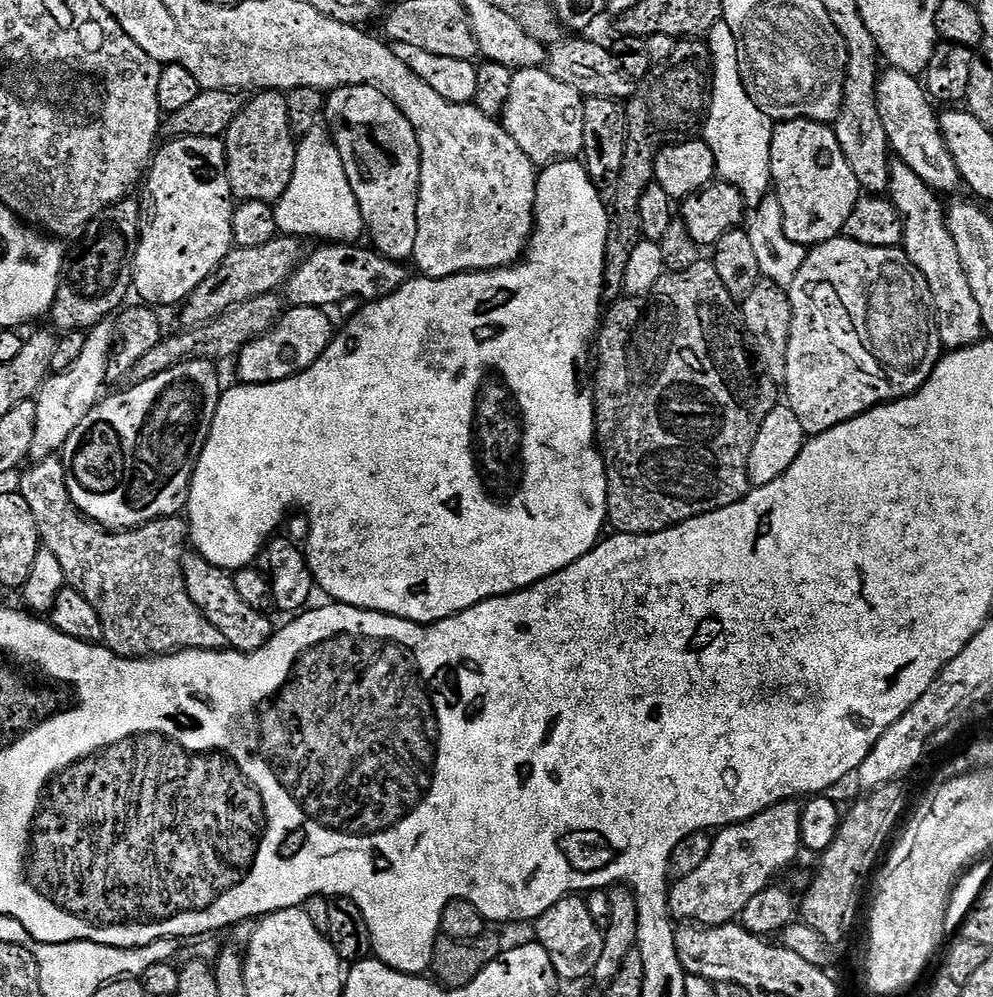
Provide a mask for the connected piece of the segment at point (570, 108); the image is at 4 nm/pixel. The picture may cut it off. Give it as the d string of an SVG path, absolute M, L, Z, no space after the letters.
M543 67L521 68L513 71L510 96L506 100L502 113L504 128L518 142L522 154L530 157L533 164L547 166L558 160L570 160L579 157L584 150L584 102L578 90L566 86L566 82L558 82Z

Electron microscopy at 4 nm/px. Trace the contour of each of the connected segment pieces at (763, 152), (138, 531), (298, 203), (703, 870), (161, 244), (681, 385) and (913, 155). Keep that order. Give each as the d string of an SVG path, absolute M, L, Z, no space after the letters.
M724 21L716 23L708 33L706 43L712 54L712 100L702 128L702 138L714 151L717 175L739 190L747 207L757 206L747 217L746 231L754 245L761 277L767 283L786 290L794 282L798 270L802 270L802 262L806 262L809 249L786 238L782 202L778 202L774 194L765 198L772 182L770 142L774 126L746 92L738 66L737 40L729 24Z
M59 455L35 461L31 466L33 468L21 478L18 491L22 498L26 498L26 502L30 502L30 510L34 510L34 522L38 522L43 547L53 551L58 558L67 587L78 590L78 594L82 594L82 598L86 598L86 602L94 606L98 618L102 618L103 643L114 655L151 658L170 656L173 652L219 652L228 648L226 638L222 638L218 626L211 624L202 610L198 610L198 606L190 602L190 594L186 594L184 544L186 548L190 540L187 519L167 516L161 520L152 520L140 528L102 528L79 512L70 498L70 490L64 481L64 462Z
M323 127L311 128L296 145L294 178L290 178L286 194L274 204L276 226L286 236L317 236L320 242L356 244L359 236L363 237L366 232L364 219L358 210L358 198L354 198L354 190L350 190L342 154L338 154L331 131Z
M784 800L781 804L770 806L754 818L743 820L741 824L729 824L728 827L719 829L712 836L710 855L694 874L686 874L686 878L675 881L671 885L668 894L668 905L673 917L680 922L695 922L705 928L717 928L723 924L730 924L739 921L742 910L750 903L750 898L754 894L761 892L763 888L769 887L772 880L783 868L791 869L796 863L796 855L802 852L800 835L802 826L800 825L801 805L796 800Z
M182 136L179 138L172 138L167 141L168 145L161 147L159 151L153 155L151 165L146 173L146 185L148 184L148 204L146 200L146 208L152 211L152 221L141 223L140 226L140 244L136 247L136 265L132 268L132 287L134 289L135 295L140 295L145 305L148 306L161 306L160 304L176 304L175 306L183 305L184 301L187 300L188 296L192 291L195 290L202 282L206 282L206 278L210 278L210 274L215 270L222 261L228 256L228 253L232 251L234 245L232 242L232 209L234 207L234 197L232 191L230 190L230 178L228 177L228 163L226 162L226 150L224 149L223 139L211 136L210 138L194 138L193 136Z
M702 258L690 270L681 272L665 271L664 277L649 290L647 296L628 296L623 298L612 309L605 311L598 329L598 343L594 348L594 368L596 364L596 384L592 400L596 403L596 439L600 457L608 468L608 519L617 533L625 532L631 536L649 536L655 532L665 532L667 528L678 526L695 516L705 516L714 510L722 510L726 506L734 506L734 502L748 497L748 467L750 466L750 450L758 438L758 430L762 430L762 422L766 422L766 414L774 410L778 403L778 386L763 371L758 370L750 347L750 337L744 325L744 313L741 305L726 290L722 278L718 278L718 270L711 259Z
M887 69L880 78L878 90L879 114L893 153L938 194L952 192L962 181L957 163L941 134L939 113L927 93L925 85L912 75Z

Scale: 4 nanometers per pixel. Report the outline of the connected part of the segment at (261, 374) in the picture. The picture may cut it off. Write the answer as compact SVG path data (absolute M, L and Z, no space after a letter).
M289 307L280 321L266 334L262 334L254 342L247 344L239 356L235 357L236 376L241 385L273 384L299 372L305 372L330 346L334 335L332 320L323 308Z

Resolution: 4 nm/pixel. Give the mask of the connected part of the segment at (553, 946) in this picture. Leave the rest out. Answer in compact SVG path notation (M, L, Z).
M573 894L554 902L546 914L542 914L534 922L536 928L535 943L540 944L550 954L550 962L554 962L554 970L561 981L584 980L592 976L594 966L598 966L598 958L602 958L604 949L604 929L595 924L587 909L585 897Z

